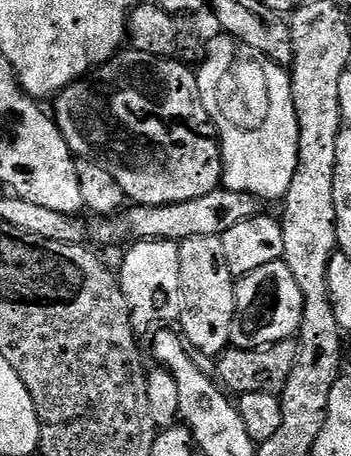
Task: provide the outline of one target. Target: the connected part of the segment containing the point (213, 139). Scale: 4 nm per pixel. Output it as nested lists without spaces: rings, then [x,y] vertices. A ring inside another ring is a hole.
[[[129,47],[123,48],[115,53],[113,57],[108,58],[104,64],[93,70],[92,75],[87,76],[85,79],[76,80],[67,89],[62,90],[61,93],[57,94],[54,103],[54,109],[52,108],[53,116],[57,120],[60,131],[65,135],[71,151],[75,155],[97,155],[101,158],[110,172],[113,173],[116,183],[120,183],[120,187],[131,202],[139,205],[184,203],[188,199],[200,199],[202,192],[207,193],[219,188],[222,184],[222,146],[218,143],[214,120],[210,118],[202,102],[195,70],[193,68],[190,70],[188,66],[181,65],[178,59],[148,55],[144,51],[136,51]]]

